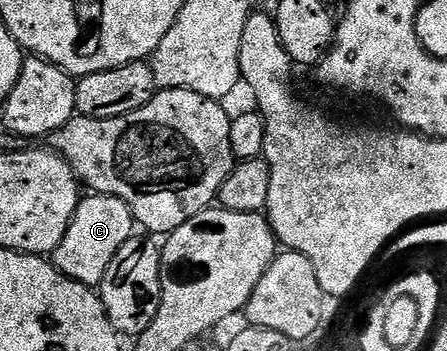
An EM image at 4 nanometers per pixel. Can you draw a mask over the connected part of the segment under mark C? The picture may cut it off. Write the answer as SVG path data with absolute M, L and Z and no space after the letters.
M108 194L83 195L64 238L60 238L60 246L52 253L52 263L68 278L97 289L104 282L104 274L108 274L108 266L112 266L112 258L120 254L120 246L135 235L134 228L136 221L128 202Z

